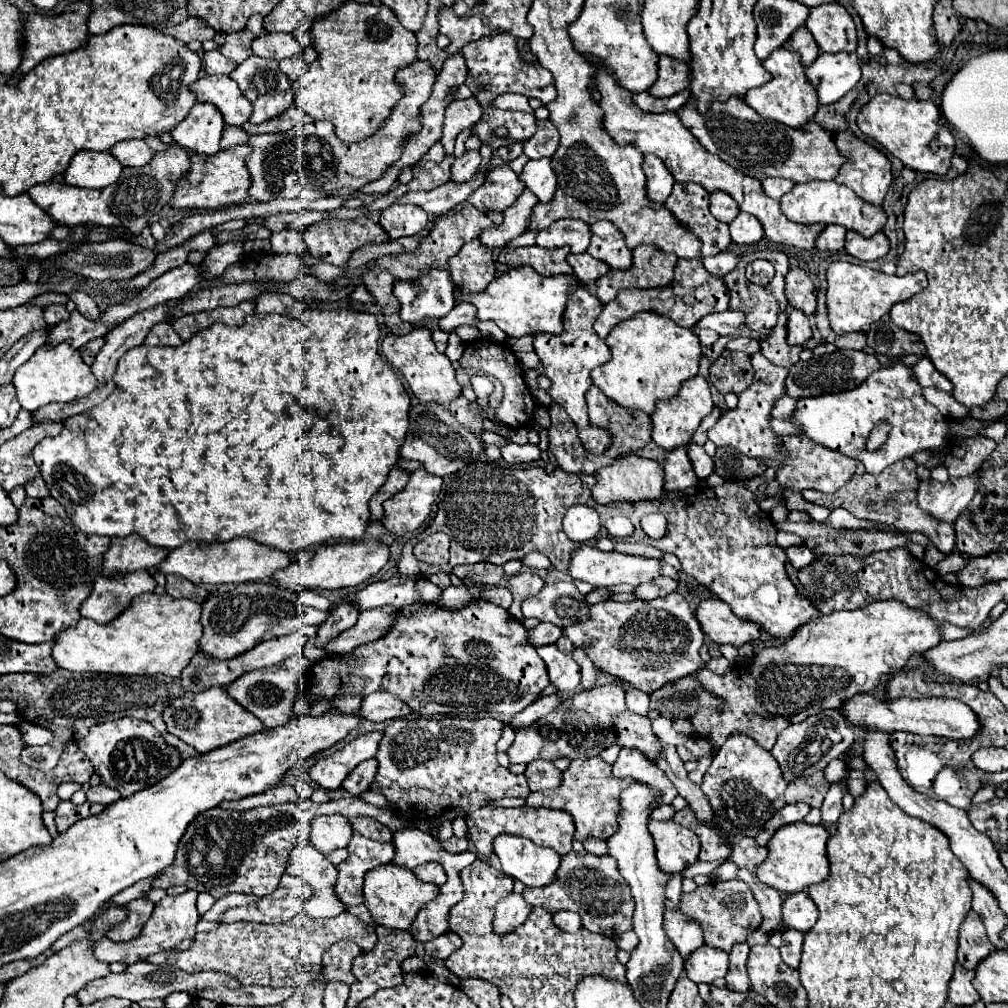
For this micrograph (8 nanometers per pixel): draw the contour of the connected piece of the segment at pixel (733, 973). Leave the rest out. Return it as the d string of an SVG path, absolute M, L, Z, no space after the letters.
M738 943L730 951L730 973L726 977L726 987L730 991L744 993L748 991L748 975L746 975L746 957L750 947L746 943Z

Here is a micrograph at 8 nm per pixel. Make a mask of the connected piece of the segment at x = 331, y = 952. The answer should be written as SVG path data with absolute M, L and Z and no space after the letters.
M338 941L324 953L326 983L328 981L344 981L344 983L352 985L356 981L352 977L352 971L350 971L354 951L360 951L360 949L356 949L354 941Z

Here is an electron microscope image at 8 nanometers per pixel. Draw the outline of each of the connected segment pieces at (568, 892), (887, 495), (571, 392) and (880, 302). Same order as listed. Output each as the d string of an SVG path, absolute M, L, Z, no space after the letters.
M570 851L562 857L560 867L556 871L556 879L546 887L525 887L522 893L530 905L540 905L550 913L570 909L582 915L584 925L590 933L598 933L604 937L622 935L632 929L632 913L634 913L634 899L630 893L628 883L618 871L616 859L610 855L596 857L586 851L576 853Z
M906 457L898 461L896 465L884 469L880 475L854 475L844 489L838 489L836 493L816 493L816 491L802 491L802 497L814 505L822 505L828 509L842 507L850 511L858 519L866 521L876 521L876 523L886 523L892 525L900 531L918 531L924 533L944 555L950 555L954 549L954 525L936 521L930 513L924 513L918 507L916 501L916 489L918 489L918 477L916 477L916 463L912 457Z
M578 285L578 289L574 289L568 295L568 303L564 311L564 333L560 335L536 333L534 335L534 351L538 353L542 361L544 375L552 381L552 389L548 393L554 401L560 401L560 405L564 405L566 413L572 417L576 427L580 425L580 429L582 429L582 413L588 413L584 395L592 387L590 373L592 369L596 369L598 365L604 365L610 359L608 345L600 337L596 337L596 331L592 327L600 311L602 311L600 299L590 295L586 285Z
M842 261L832 263L828 267L826 283L828 283L828 289L826 289L828 321L830 321L830 327L836 335L860 331L864 325L870 325L870 323L878 321L882 315L886 315L894 303L912 299L928 285L924 271L896 277L896 275L884 275L884 273L868 269L868 267L842 263Z

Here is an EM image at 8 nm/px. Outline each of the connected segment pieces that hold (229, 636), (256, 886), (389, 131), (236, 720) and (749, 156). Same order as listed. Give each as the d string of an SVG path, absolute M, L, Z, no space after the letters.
M242 583L234 589L214 595L202 605L202 625L204 635L198 641L198 651L208 659L226 661L234 659L266 639L274 639L288 633L306 633L310 643L314 641L318 627L330 617L336 605L328 611L318 611L300 601L298 593L280 591L270 583Z
M362 797L328 801L324 805L316 805L316 809L310 799L300 799L292 805L250 809L242 813L210 809L204 813L204 817L196 817L196 821L188 825L188 833L184 833L184 841L180 841L180 849L176 851L176 861L160 873L160 877L154 881L154 887L168 889L170 885L186 885L188 889L210 893L214 899L230 893L248 893L258 897L268 895L276 889L280 875L284 873L284 861L288 861L288 853L292 851L296 837L308 837L310 821L318 815L332 813L340 813L348 819L372 817L382 825L388 825L390 831L406 827L406 821L398 819L392 809L374 807Z
M414 61L398 71L398 81L404 87L404 97L394 107L386 125L376 133L356 143L340 141L328 121L312 121L304 127L296 127L276 135L252 135L252 153L248 157L248 169L252 173L250 199L270 201L270 199L320 199L320 197L350 197L360 187L376 181L392 167L400 155L408 137L420 133L420 107L428 101L432 85L436 81L436 71L426 61Z
M222 687L206 689L200 693L192 693L192 695L186 693L184 697L178 697L164 711L164 723L172 735L176 735L184 743L192 745L198 753L208 753L216 747L228 745L244 735L262 731L262 727L264 727L258 717L254 717L250 711L246 711L242 705L238 705Z
M730 97L728 101L716 101L706 113L696 111L696 101L690 99L678 117L682 125L714 155L724 159L734 169L748 173L750 177L784 177L794 183L808 183L812 179L834 179L844 157L832 141L832 133L822 129L816 121L794 129L776 121L762 119L750 109L742 97Z

